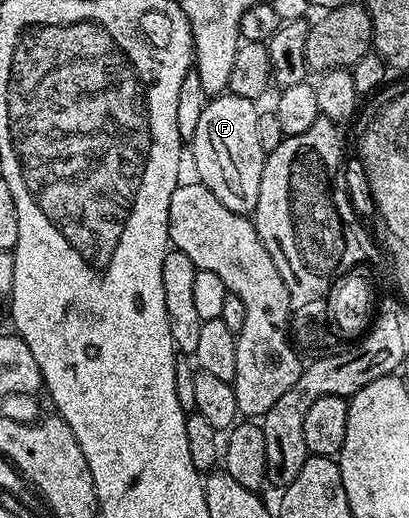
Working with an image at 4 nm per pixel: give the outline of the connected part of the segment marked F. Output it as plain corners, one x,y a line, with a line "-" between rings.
228,92
210,97
203,108
203,116
199,116
199,125
195,128
195,136
191,140
193,146
193,166
197,169
196,177
201,185
213,193
215,200
223,204
223,208
231,208
231,212
252,215
259,200
259,184
263,176
263,168
267,155
259,148
259,139
255,133
255,120
259,110
254,99
235,96

